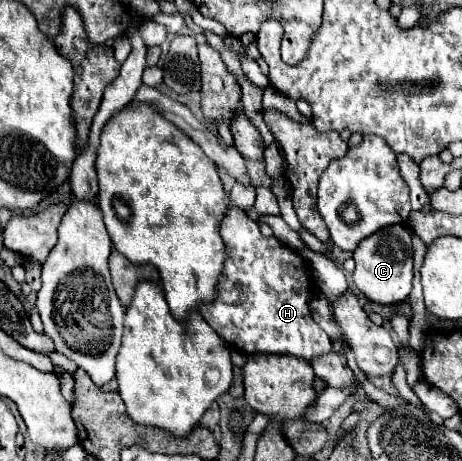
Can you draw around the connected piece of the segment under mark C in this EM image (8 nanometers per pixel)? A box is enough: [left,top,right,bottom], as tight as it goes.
[352,223,414,305]

